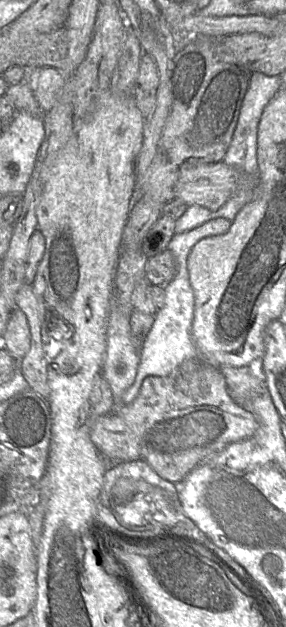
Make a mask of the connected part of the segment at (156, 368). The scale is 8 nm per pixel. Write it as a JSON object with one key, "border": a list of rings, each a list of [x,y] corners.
{"border":[[[226,218],[211,219],[193,230],[181,234],[175,233],[169,242],[167,249],[172,252],[175,258],[177,272],[174,278],[164,286],[164,306],[157,309],[154,314],[154,323],[141,345],[140,363],[135,380],[123,394],[120,403],[131,403],[137,397],[144,379],[148,376],[167,376],[185,360],[198,357],[197,347],[191,334],[194,316],[194,292],[189,281],[188,256],[194,245],[201,239],[225,234],[231,224],[232,221]]]}

